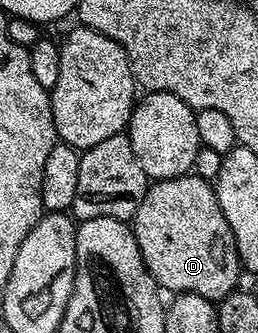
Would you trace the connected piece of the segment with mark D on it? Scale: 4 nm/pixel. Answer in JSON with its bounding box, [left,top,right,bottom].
[130,172,242,300]

